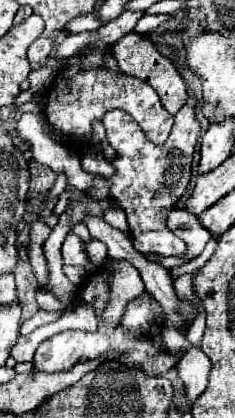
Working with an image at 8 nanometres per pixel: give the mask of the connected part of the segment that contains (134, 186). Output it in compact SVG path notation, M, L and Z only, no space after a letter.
M188 92L188 100L176 114L176 122L168 136L168 142L164 142L162 146L150 142L146 134L142 134L138 122L134 122L134 118L130 118L130 114L126 114L124 110L108 110L102 118L108 142L116 152L116 158L108 160L114 166L114 174L110 176L110 198L124 208L134 248L142 254L158 252L162 256L180 256L186 252L186 244L172 234L166 218L170 210L178 208L180 200L188 194L190 188L192 158L200 136L200 122L194 110L196 98Z

